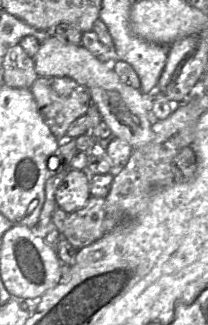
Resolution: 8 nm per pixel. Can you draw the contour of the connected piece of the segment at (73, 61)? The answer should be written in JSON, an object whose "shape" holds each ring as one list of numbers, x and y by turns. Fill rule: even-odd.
{"shape":[[55,36,41,42,38,52,32,58,38,76,65,76,85,86,92,103,115,137,123,139,133,149,152,139,152,95,146,95,140,89,122,82,110,63,100,62,82,45,69,44]]}

